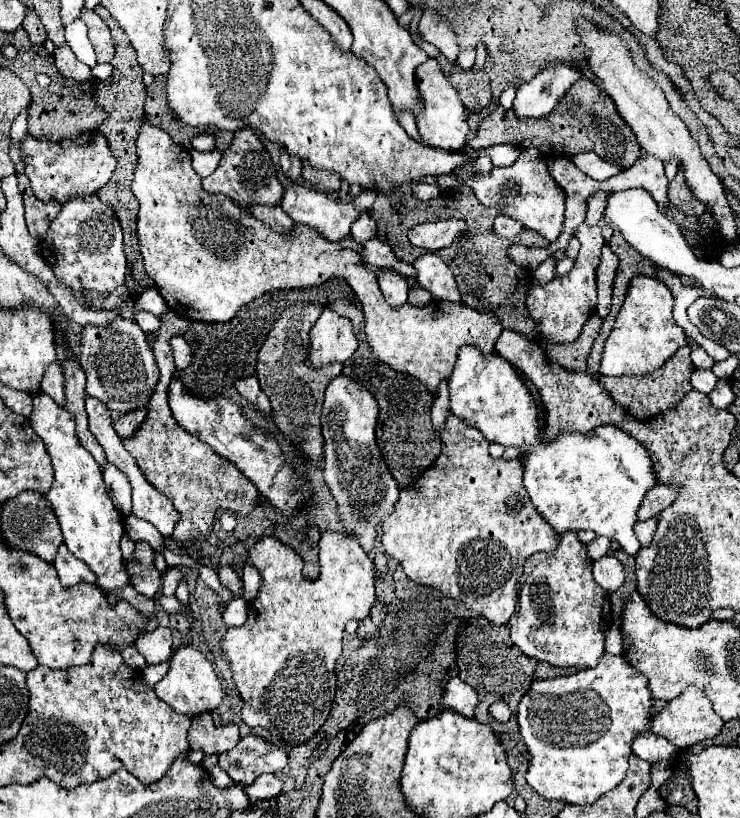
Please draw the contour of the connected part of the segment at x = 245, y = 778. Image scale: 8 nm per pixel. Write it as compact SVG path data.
M246 735L238 745L218 757L222 769L234 779L234 783L250 785L264 773L282 773L288 765L288 755L262 737Z

